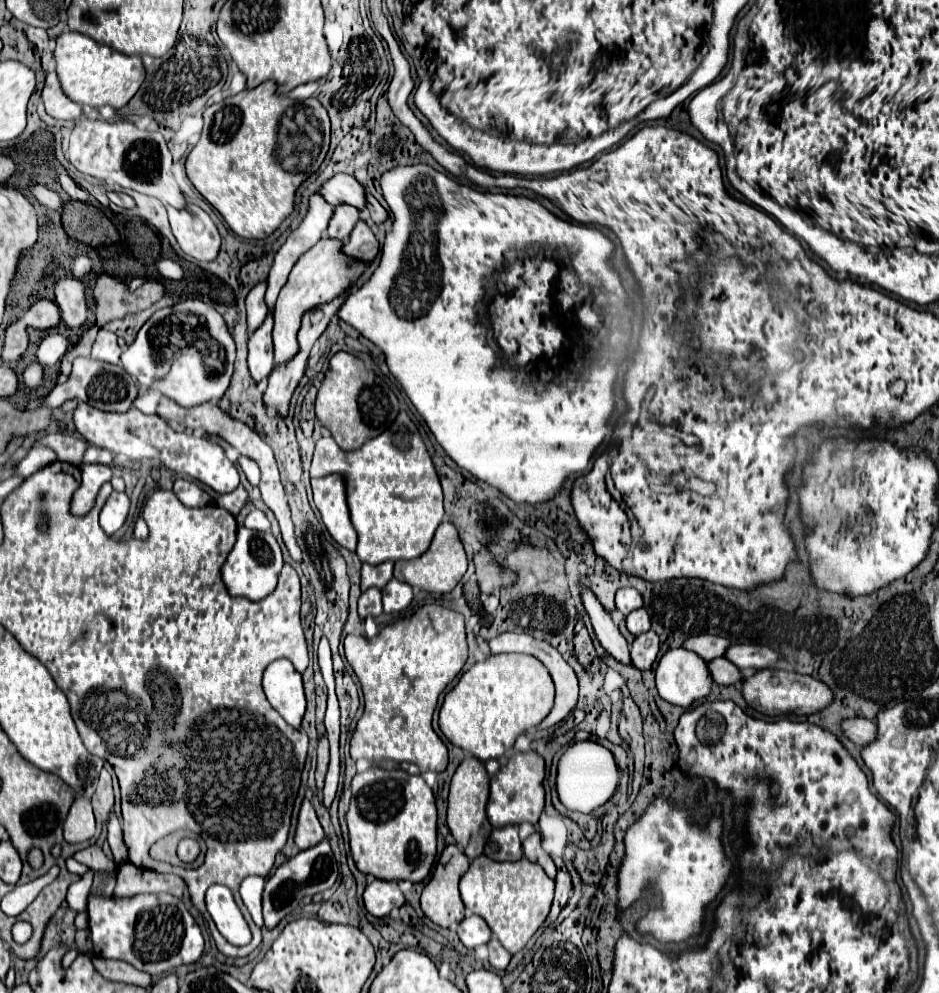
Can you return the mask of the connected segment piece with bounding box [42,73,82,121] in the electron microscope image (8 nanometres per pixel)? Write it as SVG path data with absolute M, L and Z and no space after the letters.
M48 73L46 85L42 91L42 99L46 105L46 113L52 115L54 119L72 121L82 115L82 107L78 103L74 103L72 99L68 99L68 95L62 91L56 73Z

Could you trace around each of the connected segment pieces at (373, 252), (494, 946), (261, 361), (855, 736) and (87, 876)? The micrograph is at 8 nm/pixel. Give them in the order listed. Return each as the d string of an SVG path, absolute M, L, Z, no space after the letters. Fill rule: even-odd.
M360 219L354 231L350 233L350 241L344 245L344 253L358 257L362 261L372 261L378 255L378 251L380 251L380 245L376 235L368 227L368 223Z
M496 937L490 939L488 943L488 949L490 949L490 965L498 971L504 971L512 959L512 955L500 945L500 941L496 941Z
M272 315L248 339L248 369L256 383L266 379L274 369L272 357Z
M864 717L846 719L842 723L842 729L848 735L848 739L860 747L864 747L876 739L876 723L870 719L864 719Z
M89 869L78 882L73 883L67 891L66 901L76 912L86 911L89 891L93 882L95 871Z

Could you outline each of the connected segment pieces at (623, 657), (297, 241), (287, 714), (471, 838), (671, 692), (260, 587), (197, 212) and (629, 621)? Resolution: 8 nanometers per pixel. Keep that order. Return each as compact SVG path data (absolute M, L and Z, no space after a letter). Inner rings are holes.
M582 587L582 589L580 589L580 597L582 597L582 605L584 605L584 609L586 609L588 617L590 617L590 623L592 623L592 627L594 627L594 633L596 633L600 645L602 645L616 661L620 661L620 663L624 663L624 665L632 665L632 663L630 663L630 661L632 661L632 659L630 659L630 647L628 647L626 639L620 635L618 627L614 625L610 613L600 605L600 601L596 599L596 595L594 595L590 589Z
M314 193L310 197L310 207L296 231L288 237L288 241L280 247L280 251L274 257L274 265L268 275L268 289L266 289L266 305L268 311L274 311L274 303L278 299L280 289L286 285L288 275L298 261L302 253L306 253L316 241L320 241L326 235L328 221L334 213L334 207L328 201L322 201L320 193Z
M278 659L266 667L264 693L270 705L284 717L284 721L298 729L306 711L306 699L302 675L288 659Z
M466 757L450 783L450 795L448 795L448 827L458 843L458 847L470 857L476 859L482 855L486 839L492 831L492 825L486 817L486 803L488 803L488 791L490 791L490 777L484 769L484 763L476 757Z
M684 647L664 653L656 667L660 697L678 707L690 707L694 701L708 697L712 685L708 663Z
M240 527L236 533L236 543L234 543L232 551L228 553L220 573L222 573L222 581L228 589L228 593L232 597L246 597L250 601L260 601L276 589L282 565L284 565L284 561L282 561L280 545L270 531L252 531L252 529Z
M188 205L188 209L168 207L168 217L172 233L186 255L198 261L212 261L218 257L220 233L208 213L196 205Z
M636 609L626 617L626 625L632 635L640 635L650 629L650 615L646 613L646 609Z

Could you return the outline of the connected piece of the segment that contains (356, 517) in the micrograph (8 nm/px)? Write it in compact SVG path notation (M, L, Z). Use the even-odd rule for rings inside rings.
M404 411L396 417L396 421L400 421L396 429L386 429L380 437L366 441L366 445L362 445L358 451L352 451L352 453L342 451L332 437L322 437L316 443L312 465L310 465L310 477L324 477L330 473L346 475L350 517L358 531L356 555L360 557L362 563L368 563L368 565L420 557L430 547L434 531L442 523L442 517L444 517L440 479L428 455L424 439L420 437L418 427L410 421L410 417Z

